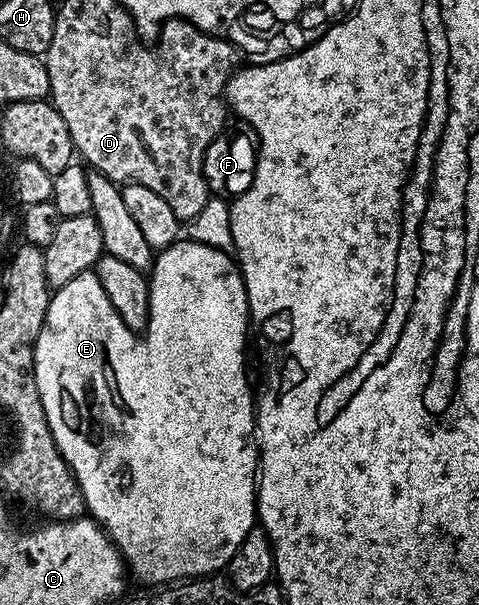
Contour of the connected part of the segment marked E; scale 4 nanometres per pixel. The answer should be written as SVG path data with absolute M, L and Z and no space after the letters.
M187 238L177 239L176 243L163 249L155 257L154 263L150 269L150 279L148 282L148 293L150 294L150 318L148 326L143 333L142 338L137 333L132 332L126 326L126 322L122 322L122 318L118 318L118 314L114 310L114 306L110 306L110 298L106 298L106 290L102 290L102 282L98 282L95 271L83 272L78 274L78 278L74 278L74 282L66 282L66 286L55 289L51 293L48 301L48 309L46 310L46 318L42 330L38 334L38 342L34 350L34 374L36 375L36 385L38 386L38 394L42 398L42 410L46 410L46 422L52 431L54 442L58 446L60 456L67 463L72 473L76 475L76 481L80 487L80 493L84 499L84 506L87 515L95 520L116 545L129 573L132 572L140 580L145 580L148 584L156 584L152 586L168 586L173 582L187 582L193 578L201 576L211 576L219 573L221 570L227 569L230 558L234 558L234 550L238 550L238 546L242 546L242 538L246 538L246 534L250 534L252 528L258 524L258 505L256 503L256 489L258 487L258 444L253 439L256 430L256 409L254 407L254 392L248 389L248 376L244 373L244 335L249 335L250 321L248 318L248 295L244 289L244 277L241 276L237 261L223 248L215 248L209 244L202 242L194 242Z

